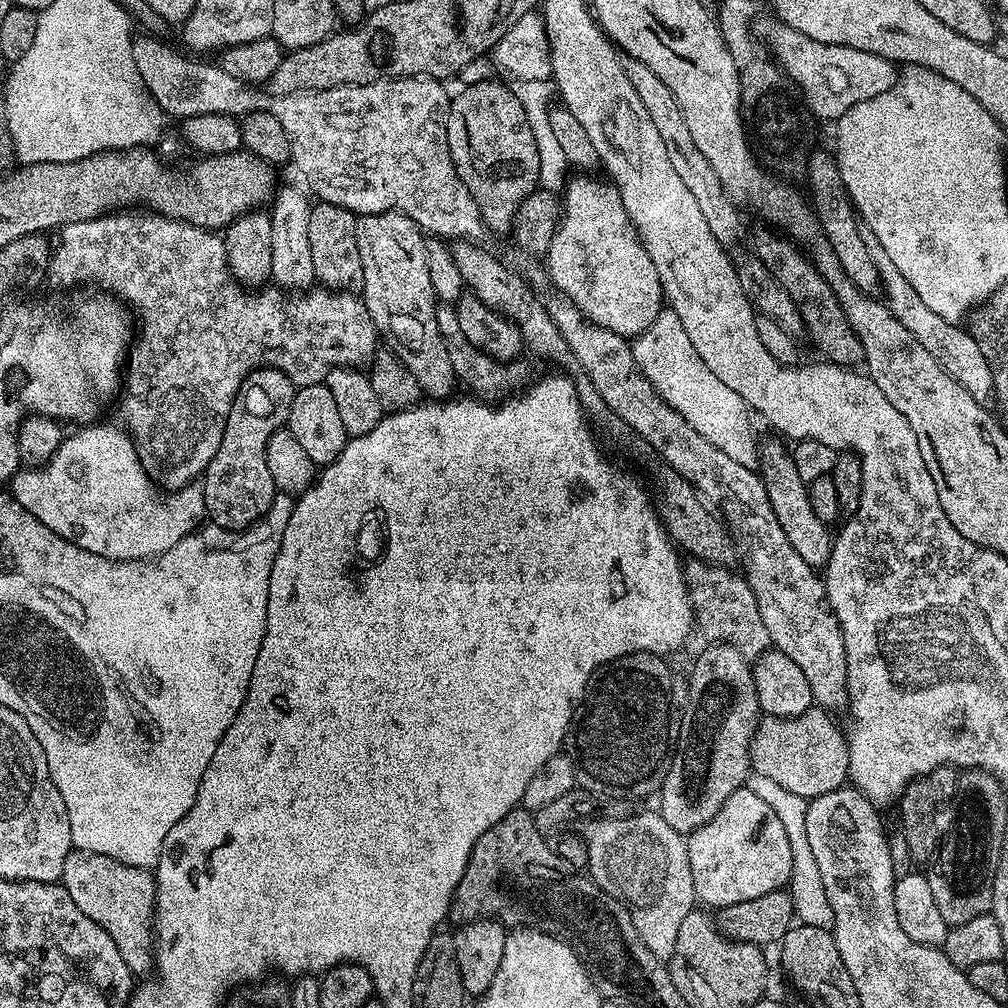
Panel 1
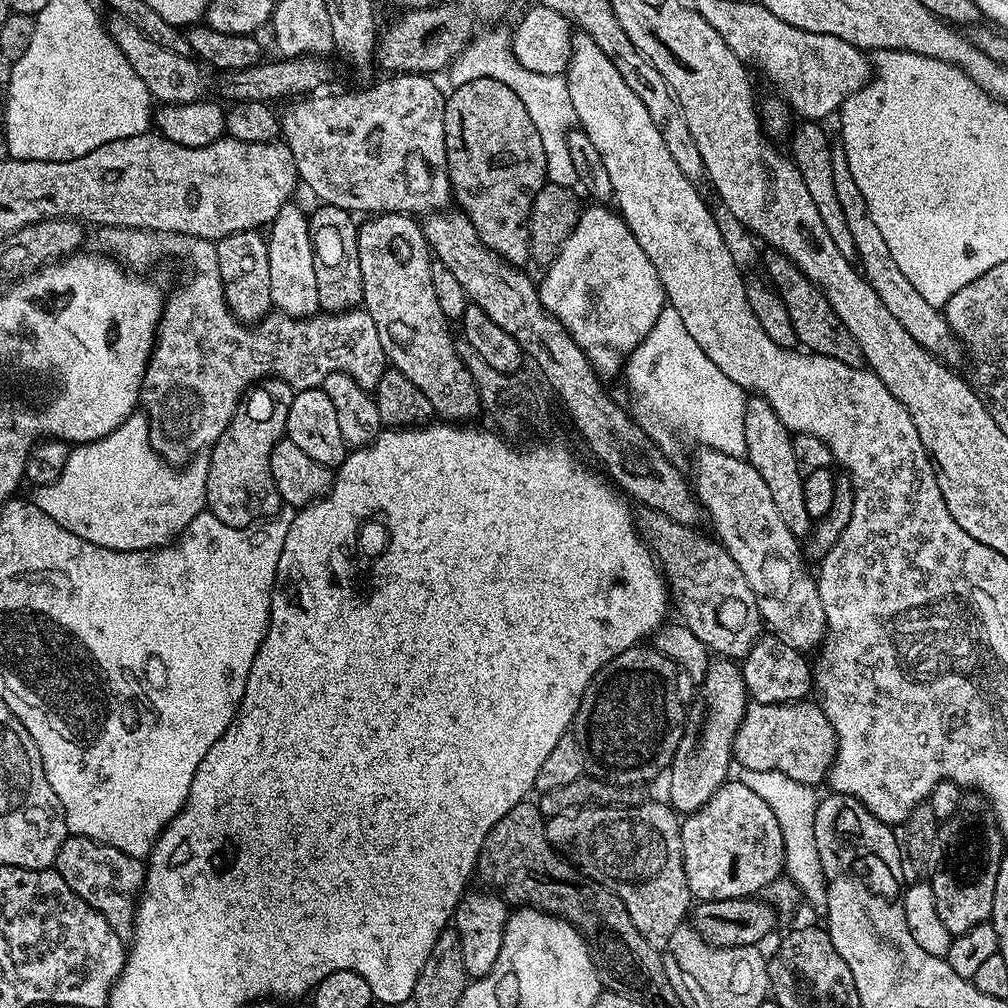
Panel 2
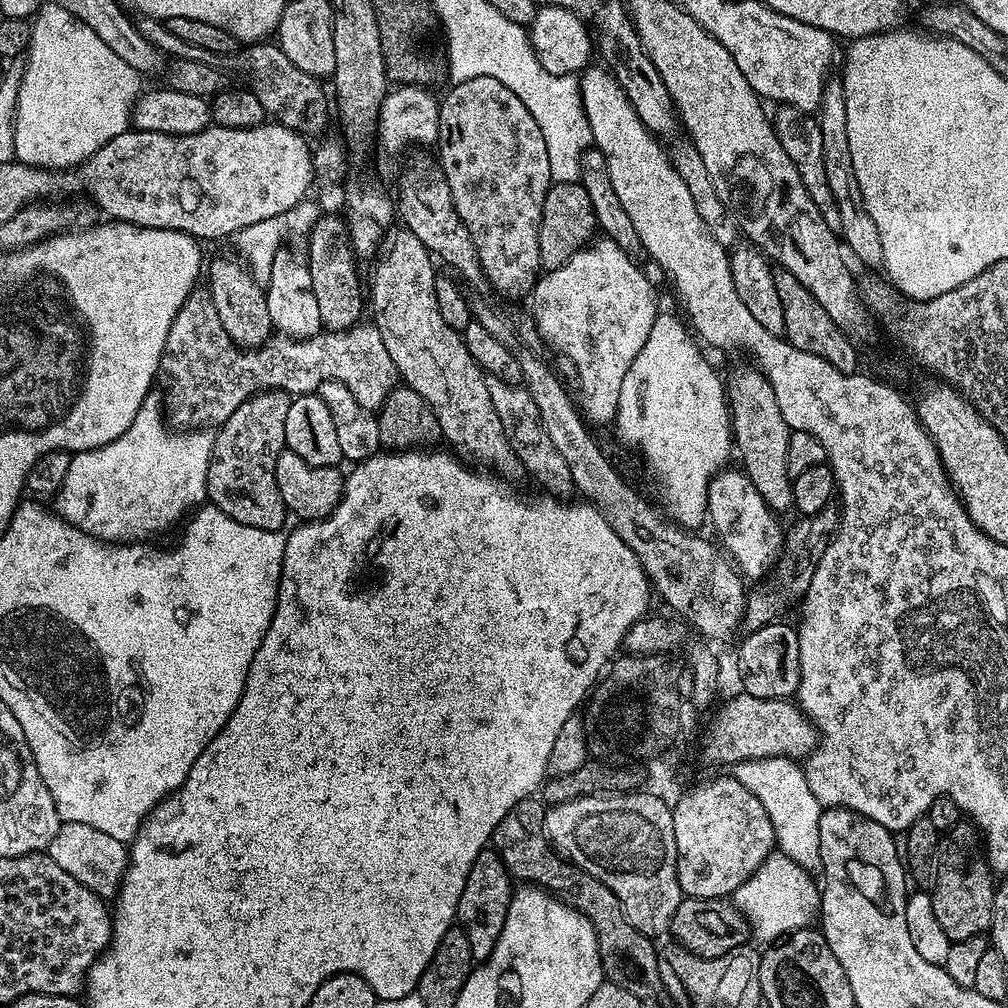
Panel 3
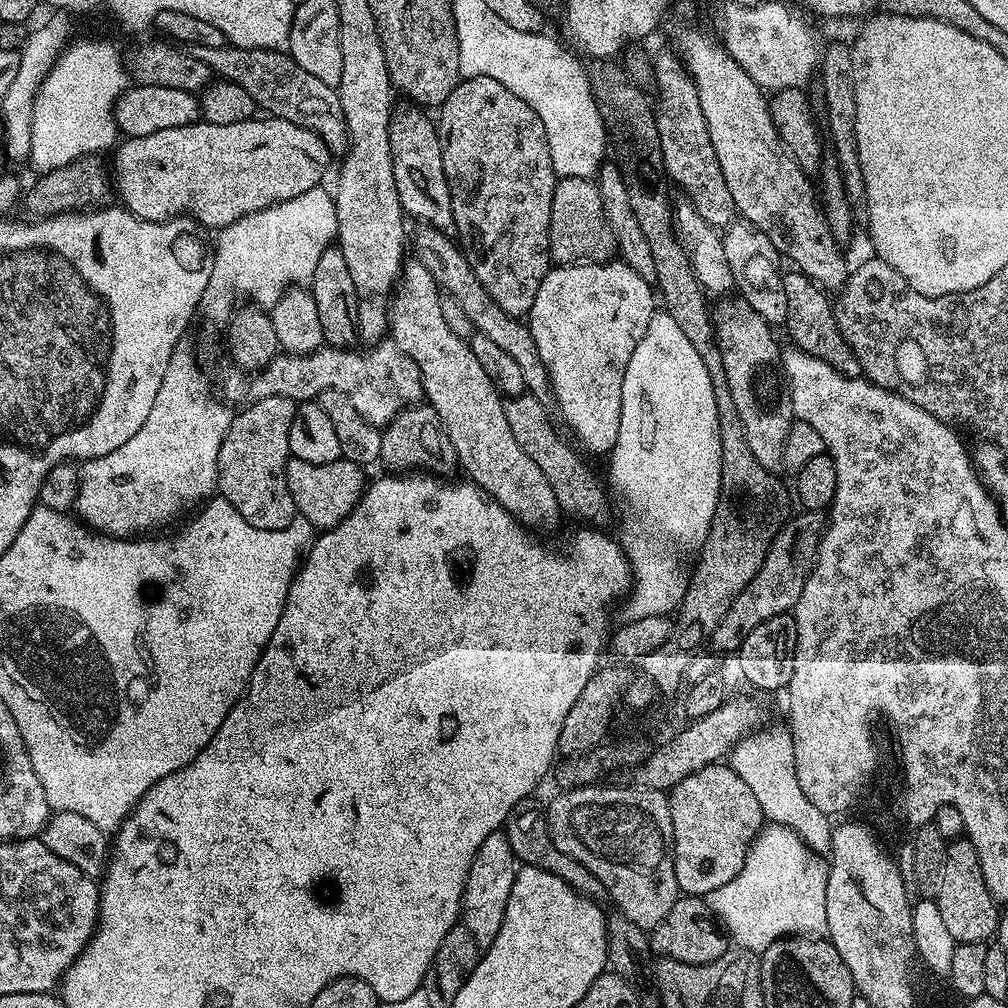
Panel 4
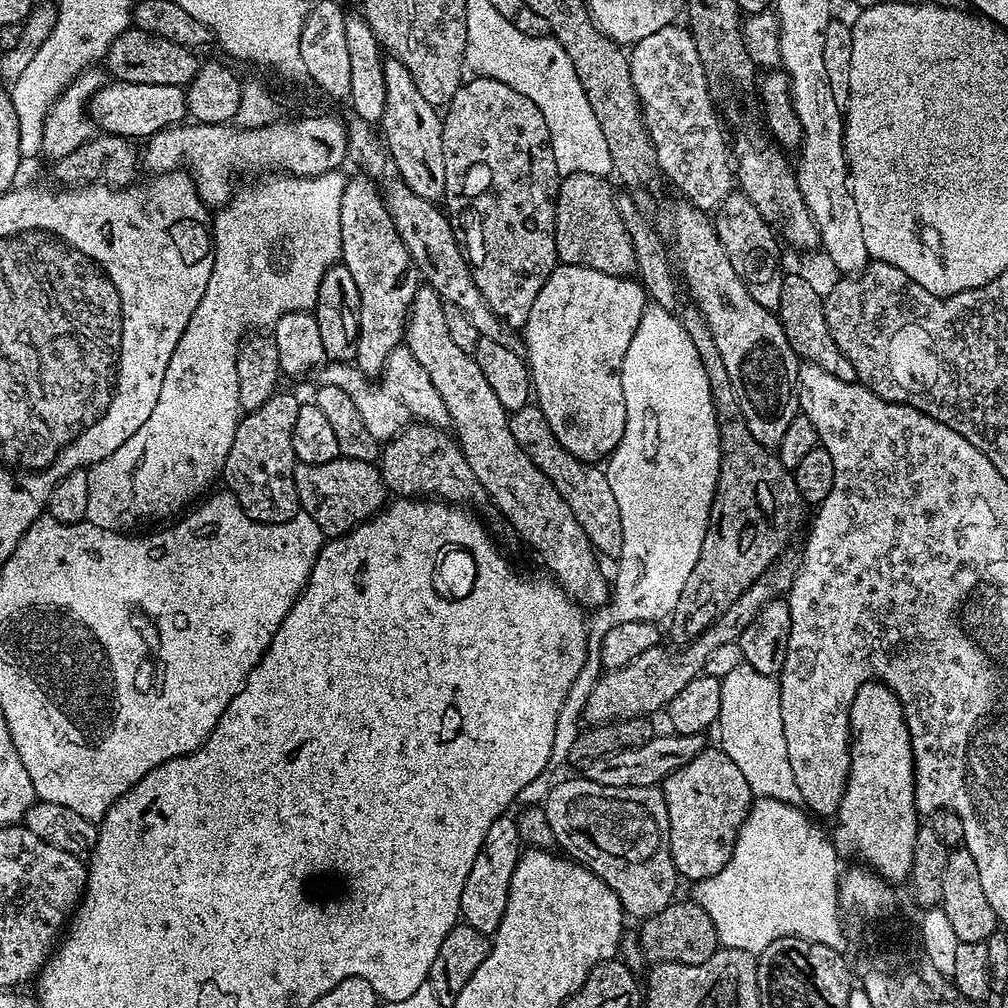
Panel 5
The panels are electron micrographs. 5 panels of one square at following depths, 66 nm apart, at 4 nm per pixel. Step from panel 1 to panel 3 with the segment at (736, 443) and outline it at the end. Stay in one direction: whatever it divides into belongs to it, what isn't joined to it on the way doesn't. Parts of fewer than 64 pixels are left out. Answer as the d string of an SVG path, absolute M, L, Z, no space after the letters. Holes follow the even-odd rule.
M661 311L654 318L654 326L650 326L650 334L646 337L646 346L638 350L638 358L634 358L630 370L626 370L626 378L622 378L614 428L620 431L626 443L633 444L644 455L645 462L660 475L660 488L664 491L663 511L677 524L696 530L706 520L708 487L712 477L727 465L724 463L728 455L734 452L732 414L728 407L725 381L724 384L720 381L711 362L700 353L701 345L694 339L689 325L677 316Z

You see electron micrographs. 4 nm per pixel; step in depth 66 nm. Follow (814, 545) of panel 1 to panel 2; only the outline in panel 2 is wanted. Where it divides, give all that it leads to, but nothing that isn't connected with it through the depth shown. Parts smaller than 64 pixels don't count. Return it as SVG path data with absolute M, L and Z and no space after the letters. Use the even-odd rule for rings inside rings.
M752 398L745 403L744 426L748 463L754 466L754 470L758 470L758 474L762 474L770 495L774 497L774 506L778 509L782 522L786 522L786 527L797 538L807 537L814 522L806 514L806 502L802 498L804 477L798 470L798 462L794 462L793 433L788 431L787 426L763 398Z

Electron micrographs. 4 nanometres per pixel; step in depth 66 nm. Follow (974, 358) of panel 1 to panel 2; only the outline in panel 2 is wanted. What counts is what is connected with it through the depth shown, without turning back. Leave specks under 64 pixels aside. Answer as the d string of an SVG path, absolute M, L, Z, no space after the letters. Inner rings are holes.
M836 142L832 144L830 154L830 166L834 168L834 190L838 193L838 203L842 206L846 214L846 222L850 226L850 235L854 238L854 250L856 260L862 269L862 275L868 281L868 285L882 298L882 306L906 326L906 334L914 338L927 352L931 352L937 360L943 360L949 366L956 366L960 356L962 360L962 345L960 339L953 334L948 327L948 319L937 305L926 302L914 286L910 286L910 278L898 270L898 262L890 255L890 250L886 247L886 241L882 239L882 234L878 226L874 223L874 218L866 206L866 198L862 198L862 190L858 190L858 185L854 182L854 174L850 174L844 145Z

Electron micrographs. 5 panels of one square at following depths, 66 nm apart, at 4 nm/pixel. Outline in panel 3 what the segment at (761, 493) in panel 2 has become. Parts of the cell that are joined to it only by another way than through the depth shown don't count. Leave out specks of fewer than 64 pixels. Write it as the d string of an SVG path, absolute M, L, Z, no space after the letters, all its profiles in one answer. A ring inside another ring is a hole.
M721 470L712 477L708 487L707 519L712 520L716 532L720 535L719 543L723 551L734 561L740 576L745 581L760 582L767 572L781 558L784 550L785 529L778 521L777 513L762 498L758 486L748 477L747 472Z

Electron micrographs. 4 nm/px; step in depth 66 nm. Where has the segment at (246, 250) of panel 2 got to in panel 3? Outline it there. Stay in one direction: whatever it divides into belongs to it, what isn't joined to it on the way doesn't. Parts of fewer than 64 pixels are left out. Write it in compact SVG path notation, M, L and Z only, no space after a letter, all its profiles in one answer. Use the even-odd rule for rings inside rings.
M218 256L209 261L206 268L208 289L222 328L231 340L240 348L260 348L274 332L270 310L267 309L266 290L251 269L239 257L232 256Z

